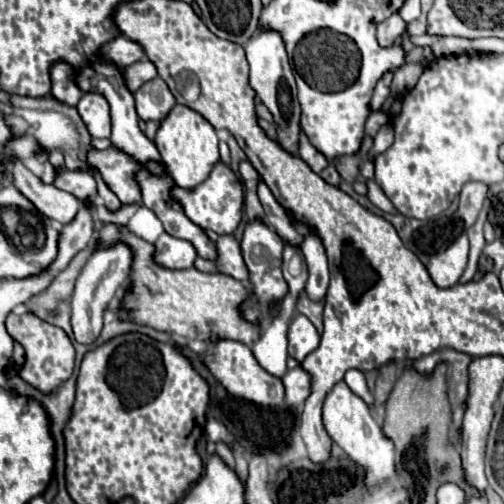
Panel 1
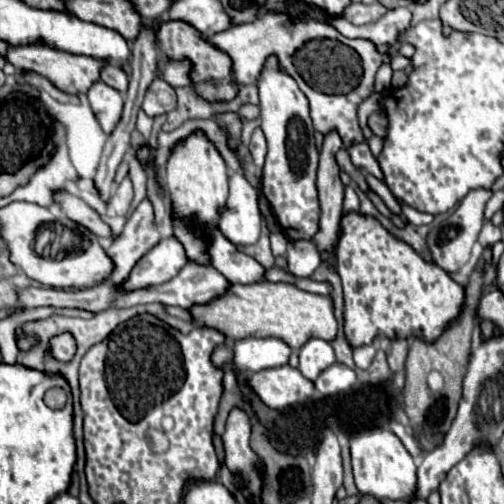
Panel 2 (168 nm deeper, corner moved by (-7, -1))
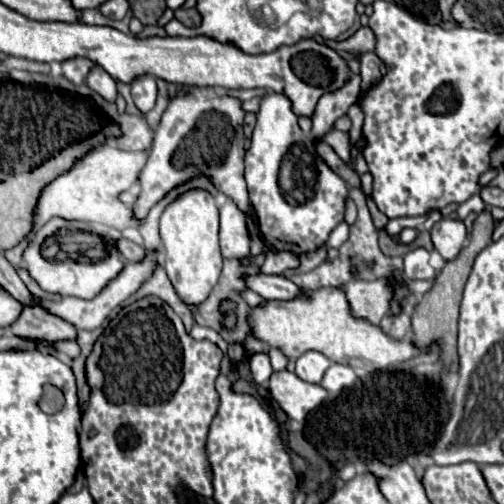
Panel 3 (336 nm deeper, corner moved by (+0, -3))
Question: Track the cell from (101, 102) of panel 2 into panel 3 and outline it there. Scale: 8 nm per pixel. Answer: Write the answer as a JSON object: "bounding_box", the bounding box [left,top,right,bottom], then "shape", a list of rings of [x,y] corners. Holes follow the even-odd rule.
{"bounding_box":[86,65,116,101],"shape":[[[94,65],[92,67],[92,71],[88,73],[86,83],[92,89],[96,89],[96,93],[100,93],[102,97],[108,97],[108,101],[114,101],[116,99],[116,81],[100,65]]]}

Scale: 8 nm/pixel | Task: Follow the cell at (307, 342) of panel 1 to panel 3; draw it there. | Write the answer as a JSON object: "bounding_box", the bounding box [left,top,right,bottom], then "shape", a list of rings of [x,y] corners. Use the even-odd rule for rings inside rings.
{"bounding_box":[296,351,332,383],"shape":[[[308,351],[296,359],[296,375],[306,383],[320,383],[330,365],[332,361],[328,361],[322,353]]]}

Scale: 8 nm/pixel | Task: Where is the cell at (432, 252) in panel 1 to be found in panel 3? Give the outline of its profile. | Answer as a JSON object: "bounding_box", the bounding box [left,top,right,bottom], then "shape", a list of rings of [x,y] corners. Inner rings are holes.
{"bounding_box":[430,219,466,261],"shape":[[[442,219],[438,223],[434,223],[434,227],[430,229],[432,241],[436,251],[450,261],[452,257],[456,257],[460,253],[460,249],[464,247],[466,241],[466,227],[462,221],[452,221],[452,219]]]}

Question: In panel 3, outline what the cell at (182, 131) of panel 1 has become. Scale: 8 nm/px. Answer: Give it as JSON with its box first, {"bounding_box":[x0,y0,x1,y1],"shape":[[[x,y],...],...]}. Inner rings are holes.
{"bounding_box":[160,189,222,305],"shape":[[[194,189],[170,203],[160,219],[160,237],[164,267],[174,291],[186,305],[202,305],[212,287],[218,283],[222,271],[222,255],[218,247],[218,207],[212,195],[202,189]]]}

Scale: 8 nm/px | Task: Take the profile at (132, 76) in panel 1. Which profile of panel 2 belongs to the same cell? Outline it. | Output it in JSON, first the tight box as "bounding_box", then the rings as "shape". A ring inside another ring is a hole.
{"bounding_box":[101,63,129,93],"shape":[[[107,63],[105,69],[101,71],[101,81],[105,81],[109,87],[117,89],[119,93],[127,93],[129,73],[121,65],[117,65],[117,63]]]}

